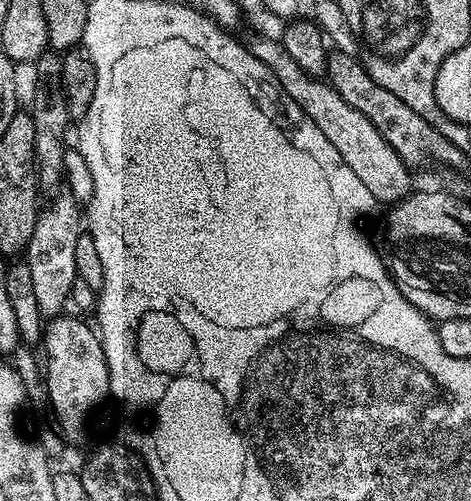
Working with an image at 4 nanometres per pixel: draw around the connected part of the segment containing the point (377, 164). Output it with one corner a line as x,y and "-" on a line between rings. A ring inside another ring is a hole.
260,39
257,44
255,55
275,73
283,91
303,109
338,153
342,154
343,161
357,174
375,202
396,203
411,192
410,169
358,109
350,106
330,83
307,75
281,42

